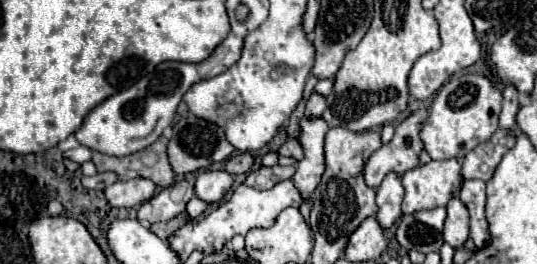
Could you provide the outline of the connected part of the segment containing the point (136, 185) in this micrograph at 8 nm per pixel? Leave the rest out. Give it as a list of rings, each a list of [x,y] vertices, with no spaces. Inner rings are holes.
[[[133,178],[133,180],[117,180],[115,184],[105,188],[107,202],[115,208],[133,208],[143,204],[155,194],[155,184],[147,178]]]

